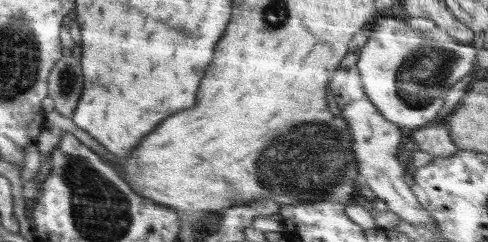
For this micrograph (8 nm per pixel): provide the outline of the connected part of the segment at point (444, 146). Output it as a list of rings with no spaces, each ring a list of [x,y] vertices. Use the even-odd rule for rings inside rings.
[[[446,124],[440,126],[424,126],[412,131],[415,148],[431,154],[433,157],[449,157],[460,151],[450,136]]]

